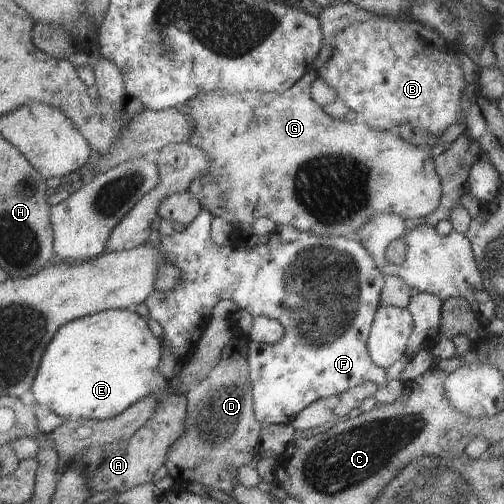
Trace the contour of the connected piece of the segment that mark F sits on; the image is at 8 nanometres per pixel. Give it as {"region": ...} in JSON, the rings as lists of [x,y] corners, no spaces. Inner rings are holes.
{"region":[[[203,207],[201,214],[199,214],[197,220],[195,220],[191,226],[185,227],[185,230],[180,232],[174,231],[173,234],[169,236],[161,237],[161,252],[163,252],[163,256],[167,256],[167,260],[171,264],[174,264],[181,270],[181,280],[179,280],[179,286],[177,286],[175,290],[163,292],[156,289],[155,293],[151,294],[145,302],[150,318],[154,319],[155,322],[163,328],[163,344],[169,348],[169,351],[175,356],[175,360],[177,360],[179,365],[183,366],[186,361],[190,360],[190,357],[194,354],[194,350],[203,336],[201,332],[197,332],[197,314],[201,314],[201,318],[209,318],[209,316],[213,314],[211,308],[217,306],[219,300],[232,300],[236,302],[237,306],[240,306],[241,309],[250,310],[256,316],[275,319],[277,322],[281,322],[283,328],[285,328],[285,336],[283,336],[283,340],[277,342],[277,344],[249,343],[248,360],[251,384],[253,384],[254,391],[256,418],[263,425],[291,424],[310,404],[324,398],[329,398],[330,396],[343,394],[347,392],[347,390],[351,390],[354,386],[362,385],[364,382],[373,382],[373,384],[376,384],[379,388],[384,387],[388,383],[387,371],[373,362],[368,346],[370,334],[382,300],[382,291],[383,288],[385,288],[387,279],[385,274],[376,266],[373,254],[371,254],[361,242],[355,240],[353,237],[308,234],[300,240],[291,243],[282,242],[279,239],[265,244],[259,242],[259,244],[253,246],[251,250],[249,250],[249,248],[234,248],[232,245],[217,246],[211,239],[211,222],[213,222],[213,218],[213,214]]]}

